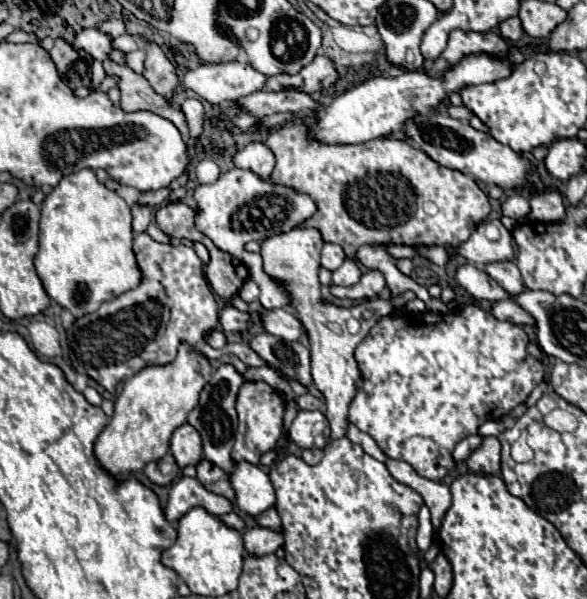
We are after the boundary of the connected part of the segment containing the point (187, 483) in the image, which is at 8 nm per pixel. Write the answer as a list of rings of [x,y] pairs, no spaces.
[[[181,477],[169,491],[165,517],[169,523],[177,523],[193,507],[203,507],[211,515],[223,515],[233,509],[229,499],[207,491],[197,479]]]

